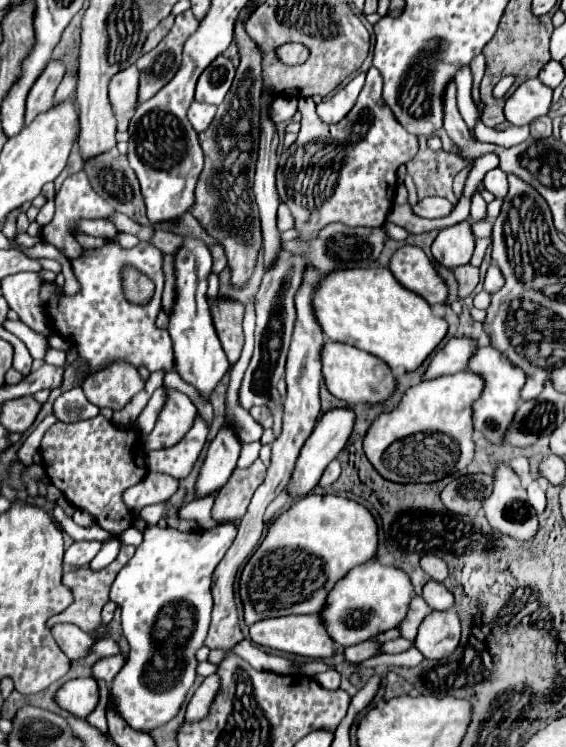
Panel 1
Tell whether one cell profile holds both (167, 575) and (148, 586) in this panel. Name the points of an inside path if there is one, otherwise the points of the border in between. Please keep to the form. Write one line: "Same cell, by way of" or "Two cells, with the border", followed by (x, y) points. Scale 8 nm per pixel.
Same cell, by way of (155, 578)

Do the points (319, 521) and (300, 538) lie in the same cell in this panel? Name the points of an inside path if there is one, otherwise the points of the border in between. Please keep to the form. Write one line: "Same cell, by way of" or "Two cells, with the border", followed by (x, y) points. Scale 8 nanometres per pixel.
Same cell, by way of (311, 531)

